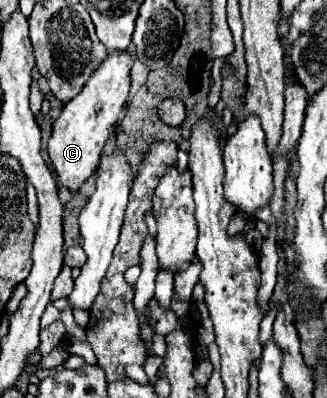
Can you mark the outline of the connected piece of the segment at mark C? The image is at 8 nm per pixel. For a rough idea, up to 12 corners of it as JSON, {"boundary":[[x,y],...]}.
{"boundary":[[114,50],[52,124],[48,154],[70,192],[98,168],[130,94]]}

